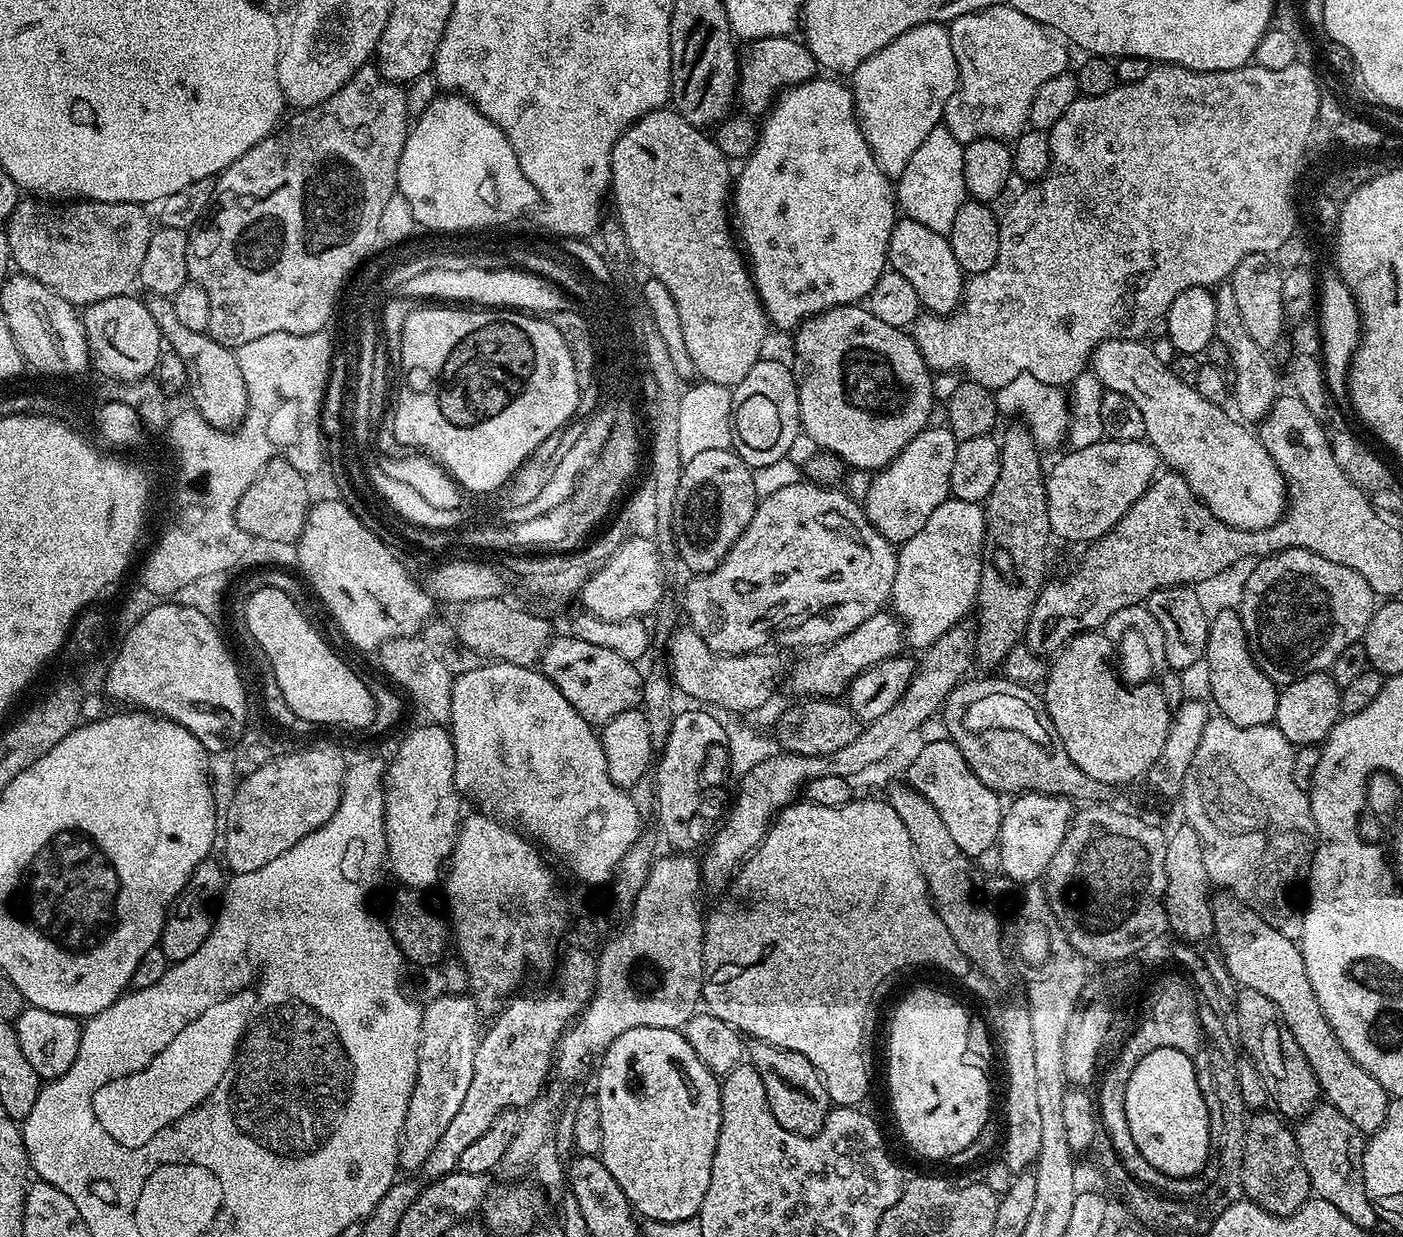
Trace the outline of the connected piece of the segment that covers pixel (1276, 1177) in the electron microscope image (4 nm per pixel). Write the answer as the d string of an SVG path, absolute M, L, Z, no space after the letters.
M1253 1113L1245 1126L1240 1171L1243 1195L1252 1194L1258 1202L1274 1212L1300 1209L1310 1199L1312 1191L1309 1174L1301 1156L1296 1156L1290 1134L1272 1116Z

